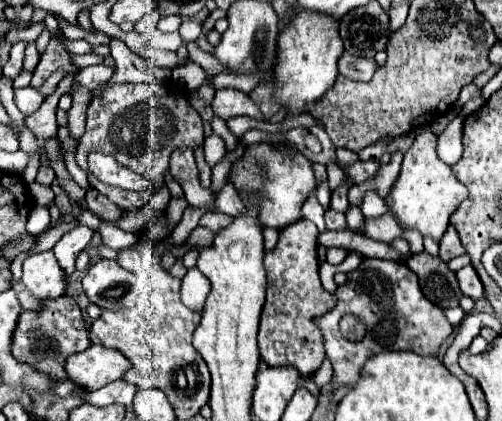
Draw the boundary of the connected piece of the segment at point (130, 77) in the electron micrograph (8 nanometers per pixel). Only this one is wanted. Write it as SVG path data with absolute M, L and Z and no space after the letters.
M113 38L109 48L111 48L111 56L117 62L117 68L107 84L103 84L91 92L93 98L101 96L107 90L107 86L111 86L111 84L125 84L125 82L129 82L129 84L155 84L157 82L153 76L153 66L149 62L141 60L137 54L133 54L119 38Z

